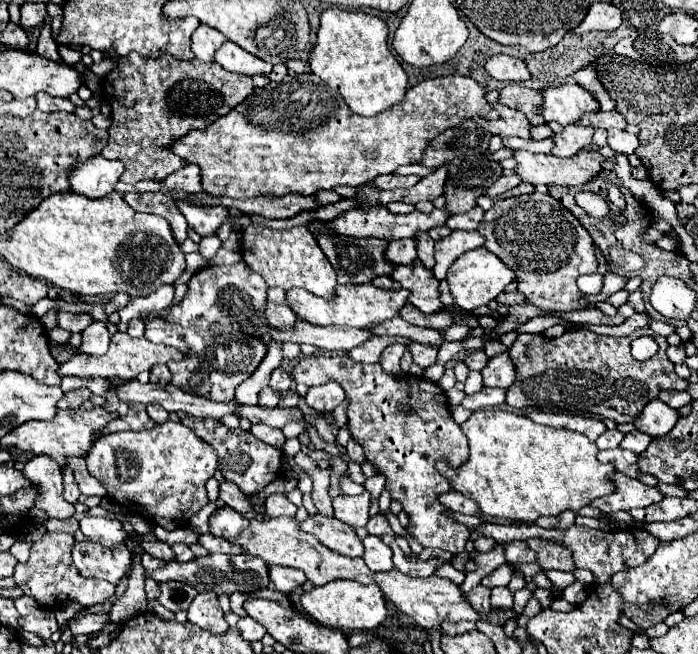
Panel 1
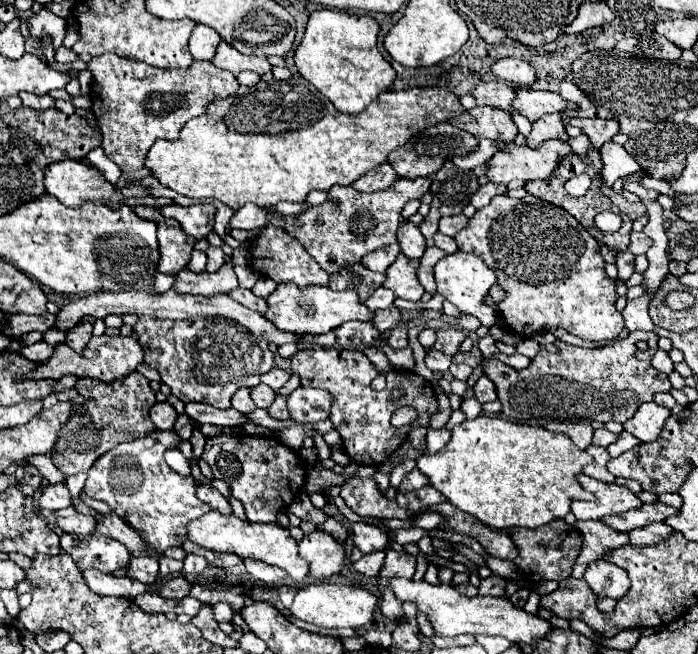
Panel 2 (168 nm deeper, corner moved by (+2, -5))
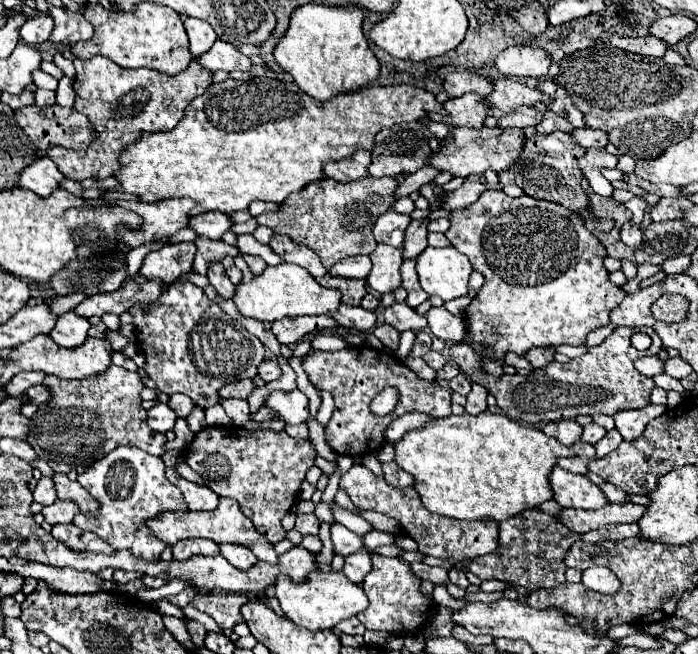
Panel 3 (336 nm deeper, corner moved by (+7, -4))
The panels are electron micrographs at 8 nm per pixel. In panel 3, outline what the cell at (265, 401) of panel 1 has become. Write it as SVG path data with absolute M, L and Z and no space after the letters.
M239 379L237 383L233 383L233 385L229 385L229 387L223 387L221 391L219 391L219 395L225 399L225 397L249 397L251 393L255 391L255 383L253 383L253 379Z

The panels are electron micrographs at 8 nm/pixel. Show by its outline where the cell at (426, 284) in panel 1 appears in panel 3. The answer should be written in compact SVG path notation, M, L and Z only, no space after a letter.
M379 245L371 255L373 269L367 277L367 283L373 291L383 293L393 293L395 289L401 287L401 273L399 267L403 263L403 251L395 247L385 247Z

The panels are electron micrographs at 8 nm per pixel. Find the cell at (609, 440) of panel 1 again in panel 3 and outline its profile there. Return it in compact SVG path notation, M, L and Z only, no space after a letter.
M591 423L591 425L585 425L583 427L583 441L585 443L591 443L591 445L595 445L595 443L599 443L603 437L605 437L605 429L603 427L599 427L597 423Z

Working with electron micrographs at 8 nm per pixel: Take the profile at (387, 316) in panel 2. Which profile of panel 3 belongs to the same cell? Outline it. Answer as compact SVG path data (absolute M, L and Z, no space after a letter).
M341 305L341 311L337 311L337 315L331 315L331 317L341 327L349 331L361 331L361 333L371 331L377 323L375 311L367 311L363 307L351 307L351 305Z

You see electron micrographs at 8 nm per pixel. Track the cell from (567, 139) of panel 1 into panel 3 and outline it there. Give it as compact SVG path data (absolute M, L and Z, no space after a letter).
M519 107L513 115L507 115L507 117L501 117L499 119L499 127L519 127L519 129L525 129L529 125L537 125L543 117L543 111L541 109L531 109L531 107Z

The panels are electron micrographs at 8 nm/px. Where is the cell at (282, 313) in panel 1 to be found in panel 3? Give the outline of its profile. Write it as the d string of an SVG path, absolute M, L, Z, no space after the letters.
M213 263L211 267L209 267L209 273L207 273L207 277L209 277L209 283L217 289L217 293L221 295L221 297L225 297L225 299L233 299L235 297L235 285L231 283L231 279L227 277L227 273L225 273L225 269L221 267L221 263Z

